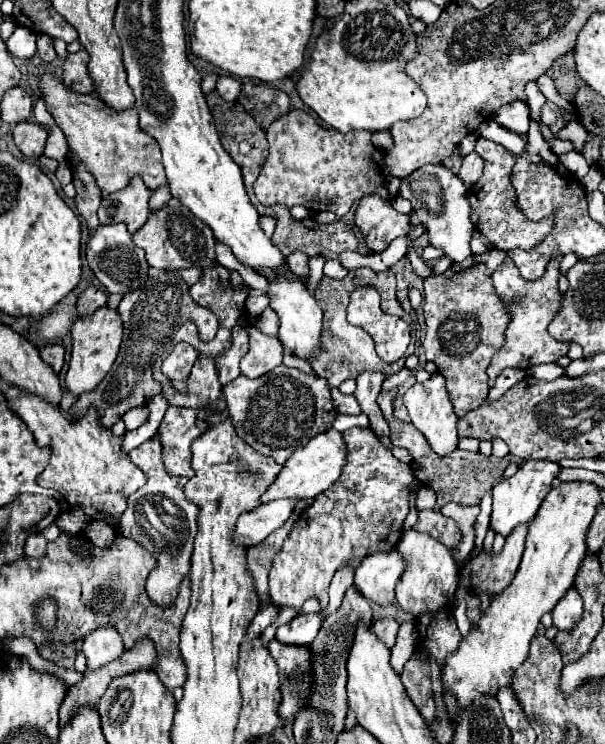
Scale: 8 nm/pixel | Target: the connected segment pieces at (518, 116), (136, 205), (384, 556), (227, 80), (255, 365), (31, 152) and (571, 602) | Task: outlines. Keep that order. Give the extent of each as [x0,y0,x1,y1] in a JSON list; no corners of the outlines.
[[493,101,529,135],[99,179,151,233],[355,547,407,605],[217,75,241,101],[241,325,283,379],[13,121,47,159],[553,587,583,631]]

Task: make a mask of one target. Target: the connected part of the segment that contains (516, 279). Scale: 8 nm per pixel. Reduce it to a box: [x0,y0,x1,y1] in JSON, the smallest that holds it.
[487,255,571,379]

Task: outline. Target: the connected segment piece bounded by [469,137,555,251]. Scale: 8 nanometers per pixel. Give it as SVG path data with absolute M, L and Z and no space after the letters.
M479 137L475 151L485 159L485 173L483 177L469 189L469 203L473 207L473 223L475 227L489 239L491 247L509 251L509 249L525 249L529 251L531 247L537 245L537 241L541 241L546 237L555 221L553 217L545 218L539 222L529 221L521 209L517 207L517 195L515 195L515 187L511 183L511 173L513 173L513 165L517 163L517 155L511 153L509 149L505 149L503 145L483 139Z

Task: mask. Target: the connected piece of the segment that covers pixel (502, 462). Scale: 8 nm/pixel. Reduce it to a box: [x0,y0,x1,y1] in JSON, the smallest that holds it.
[379,389,525,507]

